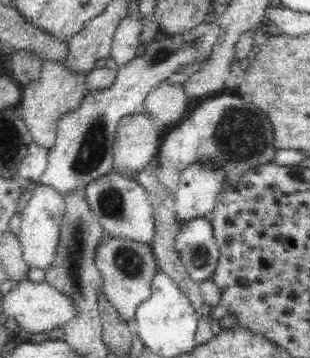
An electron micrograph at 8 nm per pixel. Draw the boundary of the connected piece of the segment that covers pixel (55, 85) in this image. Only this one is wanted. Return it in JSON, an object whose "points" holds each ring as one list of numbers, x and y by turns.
{"points":[[44,61,41,63,40,76,28,82,22,88,20,108,24,114,23,121,30,129,33,141,42,149,49,150,54,146,57,134,58,118,68,110,75,110,80,106,87,92,87,76,89,72,74,72,65,67,65,61]]}

